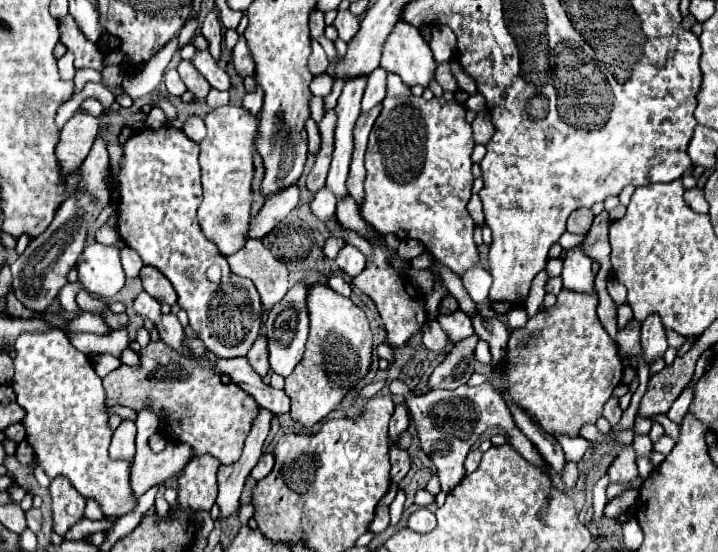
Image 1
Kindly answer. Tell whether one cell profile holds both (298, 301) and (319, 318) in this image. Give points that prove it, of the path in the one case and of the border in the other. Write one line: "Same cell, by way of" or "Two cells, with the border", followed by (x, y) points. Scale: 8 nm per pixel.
Two cells, with the border (285, 379), (294, 371), (294, 368), (298, 365), (298, 362), (302, 360), (305, 354), (305, 345), (310, 331), (310, 319), (308, 312), (309, 287)

